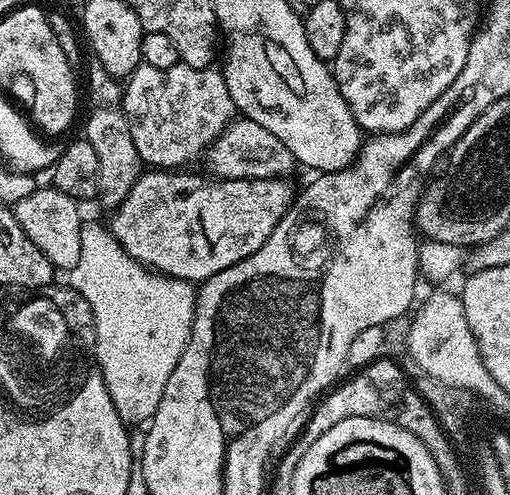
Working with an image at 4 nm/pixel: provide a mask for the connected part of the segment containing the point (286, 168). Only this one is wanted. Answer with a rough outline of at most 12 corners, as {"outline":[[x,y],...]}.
{"outline":[[233,119],[206,153],[213,177],[275,180],[297,162],[258,122]]}

